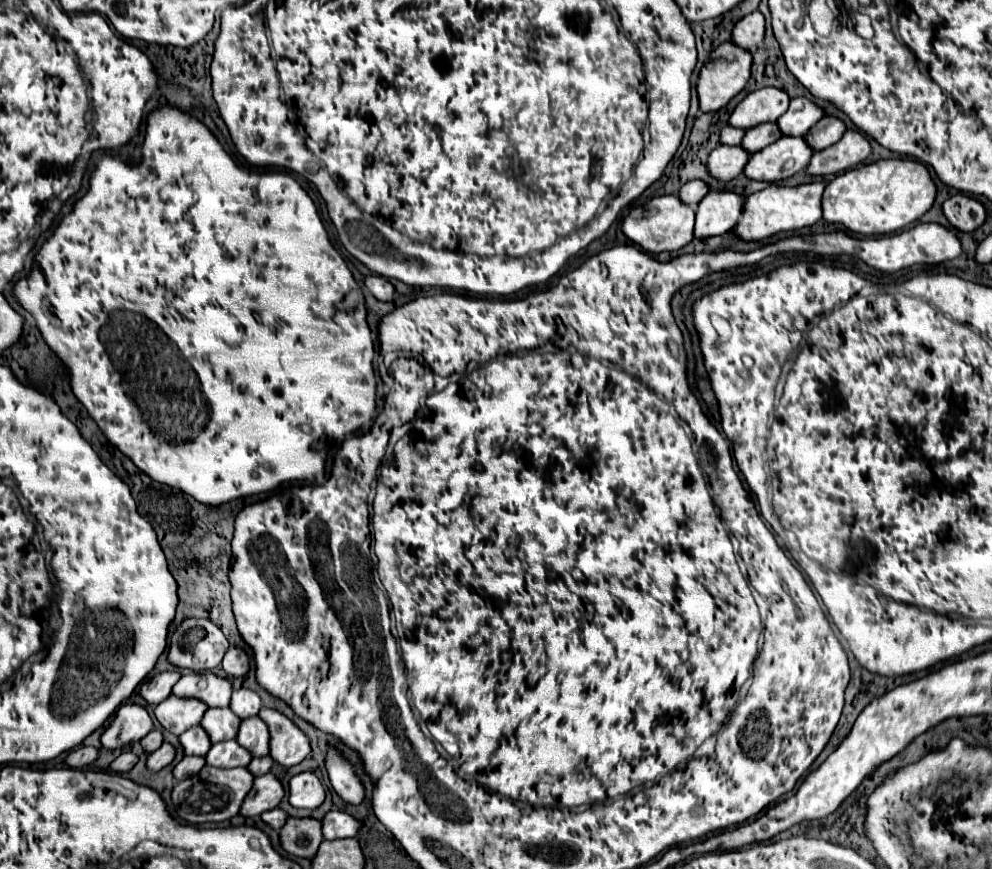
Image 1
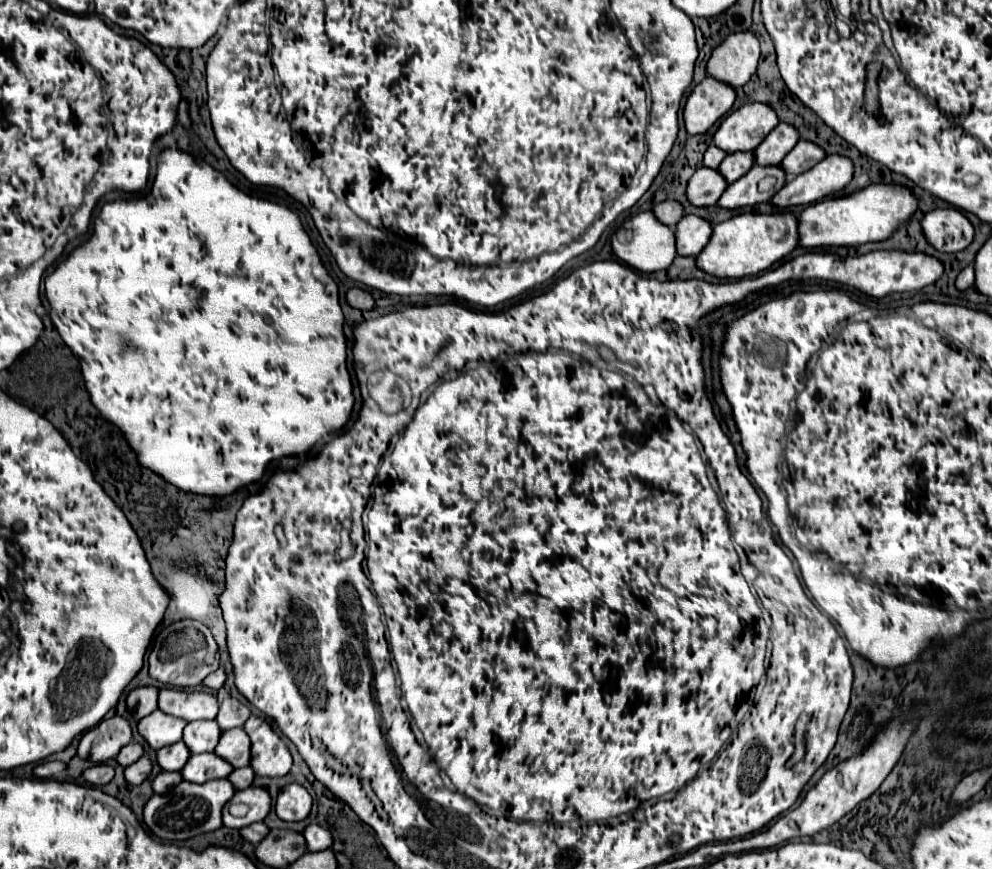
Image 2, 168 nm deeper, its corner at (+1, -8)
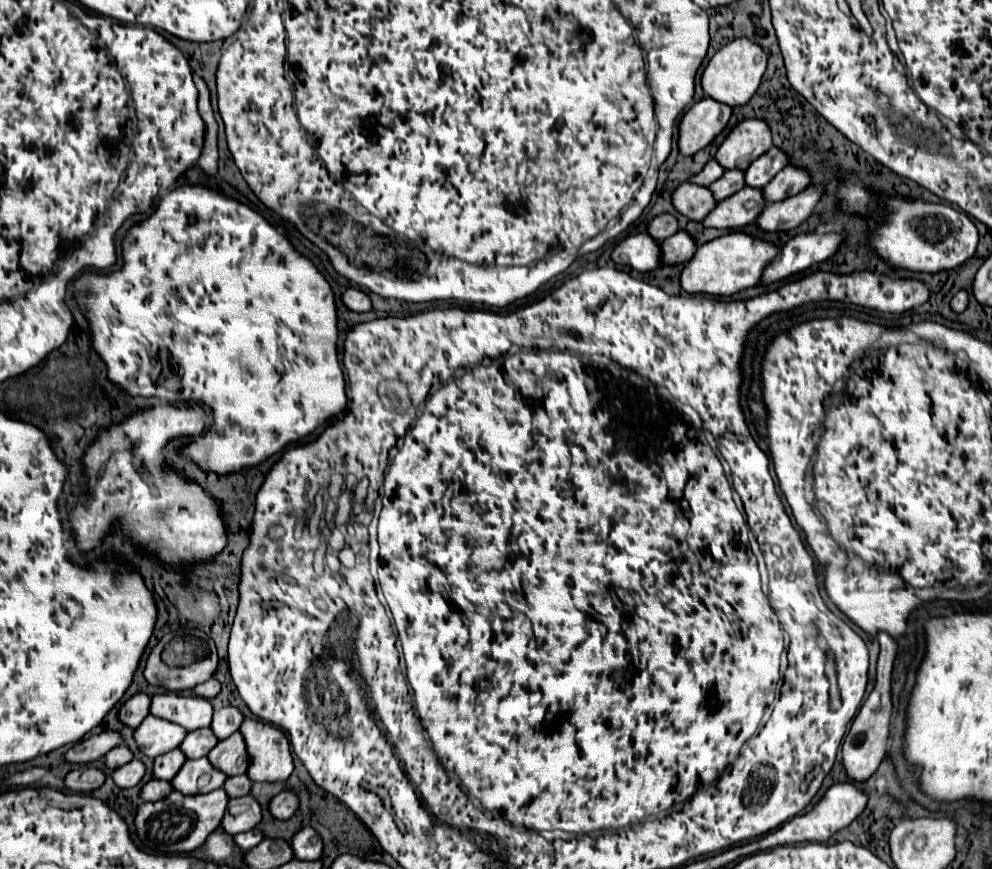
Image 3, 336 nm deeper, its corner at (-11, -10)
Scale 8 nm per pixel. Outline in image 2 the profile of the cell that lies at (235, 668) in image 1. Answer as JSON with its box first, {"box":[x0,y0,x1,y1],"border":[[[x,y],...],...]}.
{"box":[203,667,227,689],"border":[[[219,667],[217,671],[213,671],[211,675],[207,675],[207,677],[205,677],[203,685],[211,687],[211,689],[221,689],[221,687],[225,685],[225,681],[227,681],[227,671],[225,671],[223,667]]]}

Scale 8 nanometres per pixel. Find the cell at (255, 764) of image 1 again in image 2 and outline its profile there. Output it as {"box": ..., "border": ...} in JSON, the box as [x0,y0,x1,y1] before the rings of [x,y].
{"box":[227,767,255,789],"border":[[[241,767],[241,769],[235,769],[227,779],[235,785],[235,789],[247,789],[253,783],[255,775],[251,767]]]}

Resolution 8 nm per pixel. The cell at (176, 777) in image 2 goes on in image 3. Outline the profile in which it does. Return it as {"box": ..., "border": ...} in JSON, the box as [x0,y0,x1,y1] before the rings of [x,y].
{"box":[139,779,171,801],"border":[[[151,779],[149,783],[145,783],[141,787],[139,797],[143,801],[159,801],[161,797],[167,797],[171,793],[171,785],[169,781],[159,781],[159,779]]]}

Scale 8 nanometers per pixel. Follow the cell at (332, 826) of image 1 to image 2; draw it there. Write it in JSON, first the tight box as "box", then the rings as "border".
{"box":[303,823,333,851],"border":[[[311,823],[307,825],[307,829],[303,831],[305,839],[307,839],[307,847],[309,851],[325,851],[325,849],[331,849],[333,845],[333,835],[329,829],[317,825],[317,823]]]}

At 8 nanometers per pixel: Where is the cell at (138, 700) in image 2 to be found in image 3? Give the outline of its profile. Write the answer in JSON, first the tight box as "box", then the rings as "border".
{"box":[117,693,151,729],"border":[[[145,693],[133,695],[131,699],[127,699],[127,701],[121,705],[119,715],[117,715],[119,721],[121,721],[123,725],[131,727],[131,729],[139,727],[141,721],[149,715],[149,701],[151,701],[151,697],[145,695]]]}

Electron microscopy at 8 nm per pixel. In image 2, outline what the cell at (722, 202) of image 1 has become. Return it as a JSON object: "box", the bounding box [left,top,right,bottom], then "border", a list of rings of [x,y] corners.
{"box":[677,215,713,255],"border":[[[685,215],[677,223],[677,255],[697,255],[705,249],[705,243],[709,243],[713,233],[711,221],[699,217],[699,215]]]}

